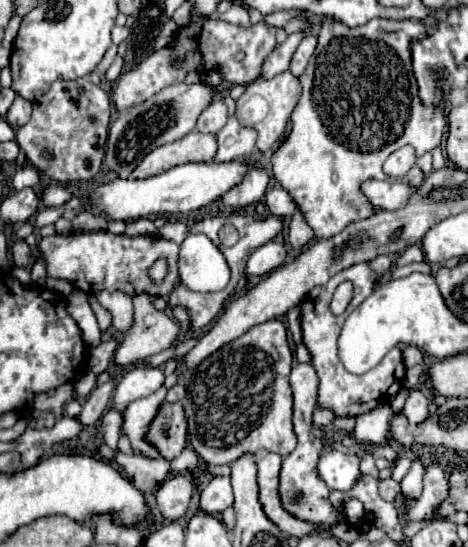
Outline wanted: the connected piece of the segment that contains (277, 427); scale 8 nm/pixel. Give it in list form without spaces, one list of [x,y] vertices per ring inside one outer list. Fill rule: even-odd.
[[[274,318],[268,322],[262,322],[254,328],[250,328],[244,336],[236,338],[234,342],[230,342],[228,346],[222,346],[220,352],[214,352],[212,356],[208,356],[200,368],[196,370],[196,382],[188,382],[186,386],[186,400],[184,400],[184,410],[186,410],[186,418],[188,418],[188,434],[190,434],[190,444],[194,446],[194,450],[198,452],[198,456],[202,460],[206,460],[206,464],[216,466],[216,464],[232,464],[232,460],[236,460],[236,456],[242,456],[244,452],[260,452],[262,448],[268,452],[278,452],[282,456],[288,456],[292,452],[292,448],[296,448],[296,434],[294,434],[294,426],[292,426],[292,390],[288,384],[288,376],[292,370],[292,352],[286,340],[286,326],[282,320]]]

